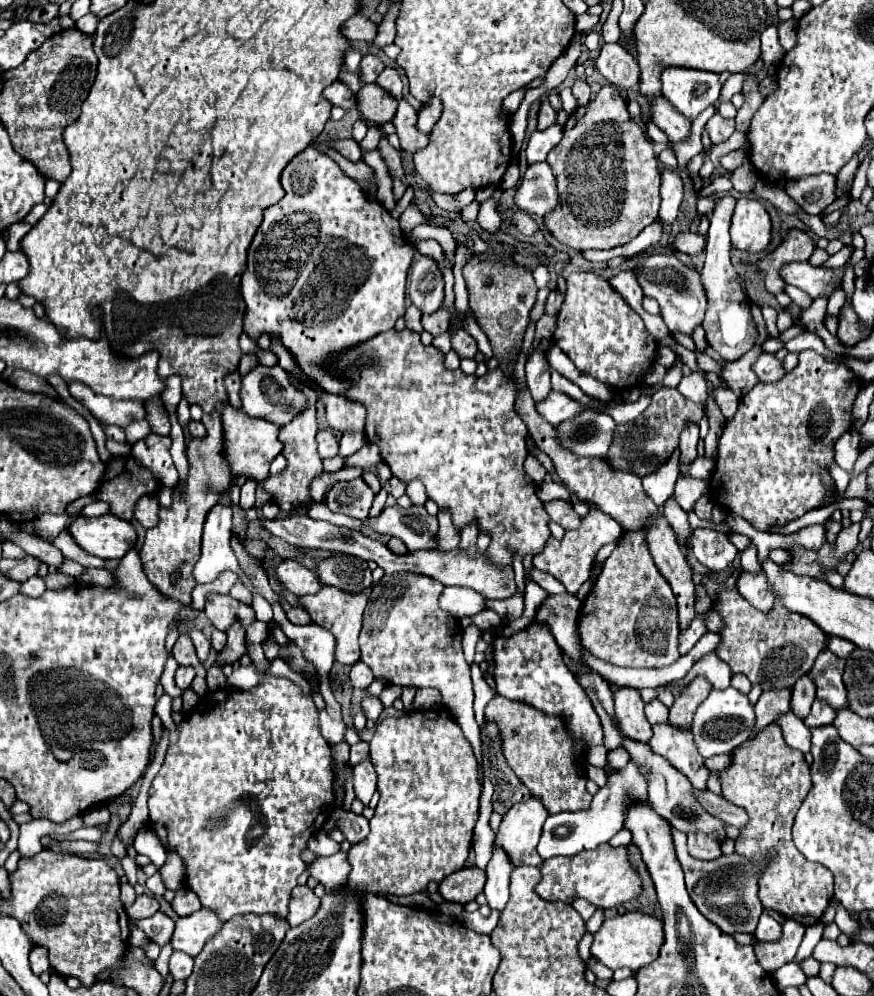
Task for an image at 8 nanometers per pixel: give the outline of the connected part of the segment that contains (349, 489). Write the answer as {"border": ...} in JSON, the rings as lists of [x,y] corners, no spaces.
{"border":[[[352,479],[336,483],[326,499],[328,509],[344,513],[354,519],[366,519],[374,501],[374,491],[364,483],[364,479]]]}

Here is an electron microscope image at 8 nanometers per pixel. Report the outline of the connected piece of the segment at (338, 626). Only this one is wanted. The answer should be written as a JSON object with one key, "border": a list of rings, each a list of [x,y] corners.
{"border":[[[322,587],[318,593],[314,595],[304,595],[298,597],[298,607],[302,607],[304,611],[308,611],[310,621],[314,625],[320,625],[324,629],[328,629],[334,637],[336,637],[336,651],[334,651],[334,661],[342,663],[342,665],[354,665],[360,659],[360,649],[358,649],[358,633],[362,627],[362,613],[368,601],[372,589],[366,589],[366,593],[344,593],[342,589],[332,589],[332,587]]]}

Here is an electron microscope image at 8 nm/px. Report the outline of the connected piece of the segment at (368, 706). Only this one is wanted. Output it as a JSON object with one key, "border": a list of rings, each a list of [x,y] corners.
{"border":[[[364,697],[364,699],[362,699],[362,711],[364,711],[364,715],[366,715],[368,719],[376,721],[376,719],[380,717],[380,713],[382,713],[382,703],[380,703],[380,699],[378,699],[378,697]]]}

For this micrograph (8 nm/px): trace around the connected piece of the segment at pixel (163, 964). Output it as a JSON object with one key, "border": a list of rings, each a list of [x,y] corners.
{"border":[[[164,945],[164,947],[162,947],[162,951],[160,951],[159,957],[154,963],[155,969],[162,975],[164,980],[169,974],[170,955],[172,955],[172,947],[170,947],[170,945]]]}

